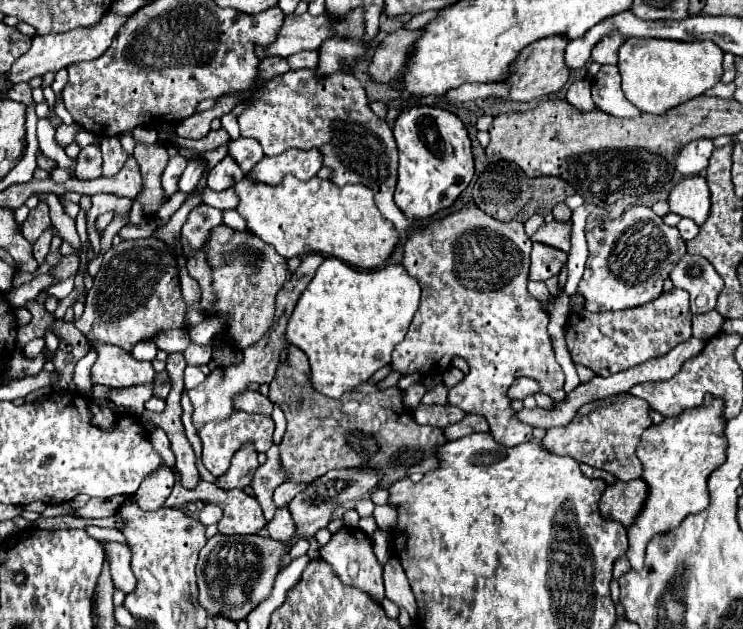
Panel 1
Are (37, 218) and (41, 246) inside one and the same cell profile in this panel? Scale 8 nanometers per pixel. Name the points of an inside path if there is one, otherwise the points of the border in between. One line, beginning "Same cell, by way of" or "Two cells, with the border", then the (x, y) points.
Two cells, with the border (32, 244), (34, 244), (45, 231), (48, 231), (48, 229), (52, 229), (54, 237)

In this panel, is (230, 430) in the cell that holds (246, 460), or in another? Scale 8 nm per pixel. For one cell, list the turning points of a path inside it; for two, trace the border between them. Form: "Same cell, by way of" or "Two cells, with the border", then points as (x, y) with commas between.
Two cells, with the border (218, 478), (228, 471), (234, 455), (242, 447), (253, 444), (257, 454)

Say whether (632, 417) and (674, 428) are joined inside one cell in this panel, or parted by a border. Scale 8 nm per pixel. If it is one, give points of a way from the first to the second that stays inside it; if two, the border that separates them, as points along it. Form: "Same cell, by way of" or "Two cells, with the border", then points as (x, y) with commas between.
Two cells, with the border (641, 478), (642, 464), (638, 457), (636, 457), (636, 447), (640, 442), (642, 433), (653, 424)

